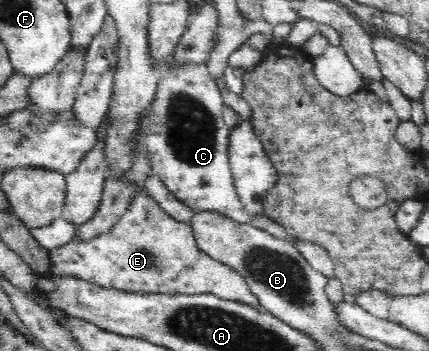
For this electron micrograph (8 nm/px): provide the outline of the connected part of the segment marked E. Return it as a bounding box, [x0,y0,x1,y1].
[49,187,267,313]

